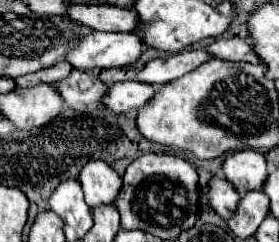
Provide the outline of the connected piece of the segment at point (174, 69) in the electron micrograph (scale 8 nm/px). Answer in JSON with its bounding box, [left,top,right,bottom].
[135,48,211,86]

